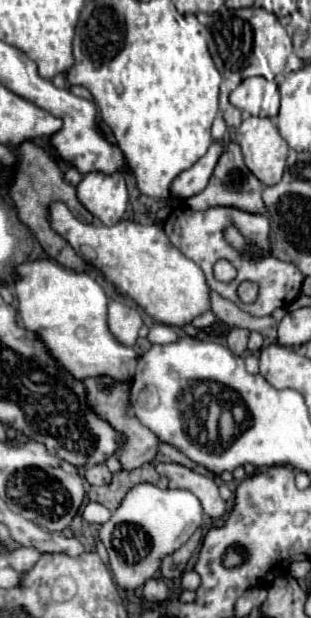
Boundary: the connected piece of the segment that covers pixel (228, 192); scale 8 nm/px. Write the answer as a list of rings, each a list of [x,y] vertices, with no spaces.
[[[231,142],[227,146],[227,152],[221,154],[207,188],[203,192],[187,198],[187,206],[191,210],[207,210],[211,206],[235,206],[235,208],[241,208],[247,212],[265,212],[261,192],[263,192],[263,184],[245,166],[243,156],[241,156],[241,148],[235,142]]]

